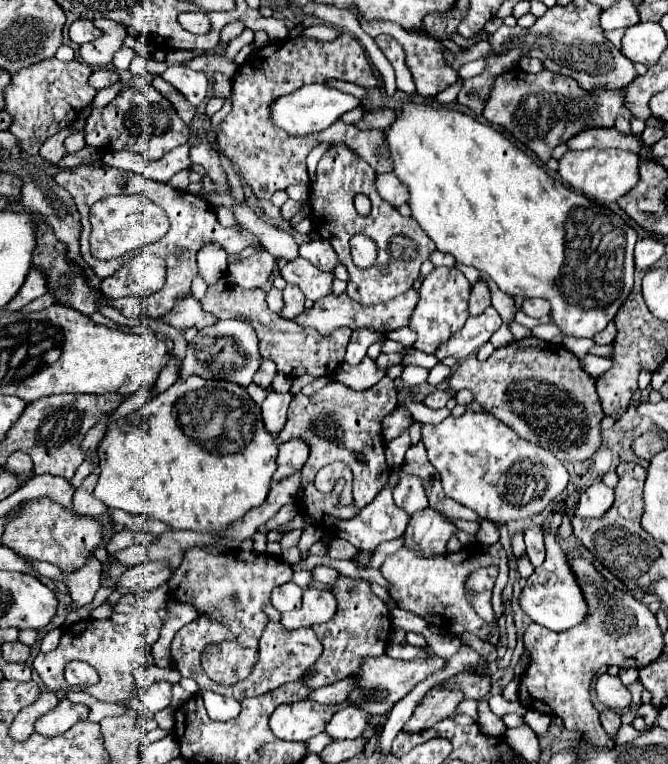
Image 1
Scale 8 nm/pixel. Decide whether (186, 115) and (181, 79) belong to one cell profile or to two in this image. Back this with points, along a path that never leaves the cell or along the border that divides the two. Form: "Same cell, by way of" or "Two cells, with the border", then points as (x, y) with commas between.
Two cells, with the border (161, 76), (163, 80), (171, 83), (192, 105), (199, 109)

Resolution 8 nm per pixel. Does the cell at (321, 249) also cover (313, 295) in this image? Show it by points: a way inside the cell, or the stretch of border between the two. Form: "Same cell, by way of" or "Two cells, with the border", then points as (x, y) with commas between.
Two cells, with the border (299, 256), (307, 259), (312, 265), (315, 265), (322, 271), (333, 272)

